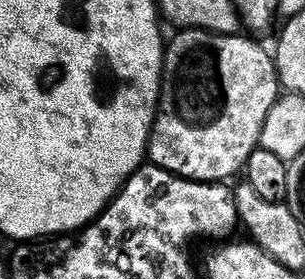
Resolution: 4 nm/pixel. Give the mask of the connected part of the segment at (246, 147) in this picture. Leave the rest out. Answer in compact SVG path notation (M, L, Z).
M182 29L177 32L179 35L169 36L168 42L164 47L162 56L162 85L158 96L158 105L153 123L150 124L150 137L148 140L148 159L158 167L168 169L173 175L179 175L185 179L198 179L202 183L213 183L215 181L229 180L229 175L234 175L243 170L246 165L248 153L258 146L258 138L262 132L264 121L268 117L268 109L280 98L280 84L278 81L278 72L274 66L274 60L271 52L266 51L249 34L235 33L232 35L223 35L205 29Z

